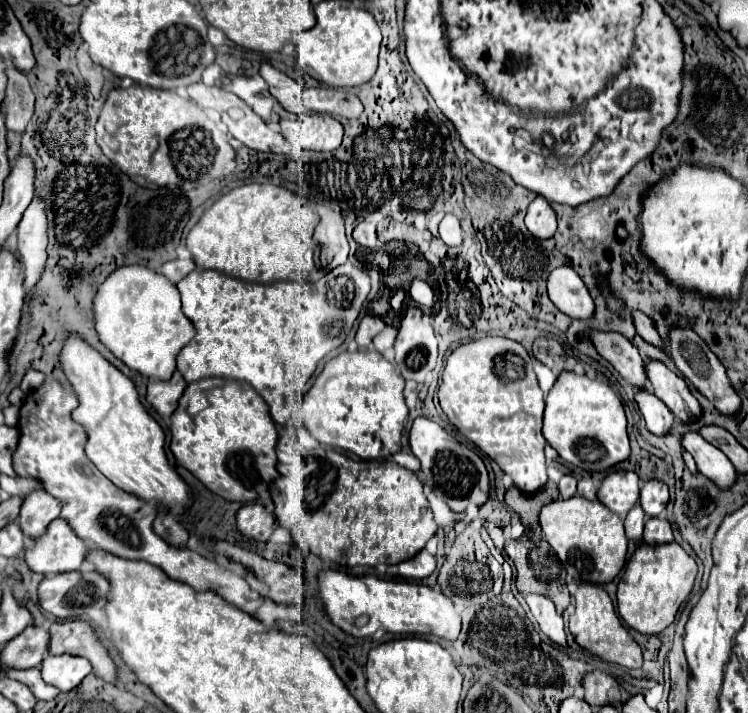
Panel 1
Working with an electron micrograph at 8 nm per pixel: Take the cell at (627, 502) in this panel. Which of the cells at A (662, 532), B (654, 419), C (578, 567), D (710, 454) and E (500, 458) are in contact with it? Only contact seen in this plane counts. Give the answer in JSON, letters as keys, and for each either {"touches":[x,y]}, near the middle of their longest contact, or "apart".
{"A":"apart","B":"apart","C":{"touches":[611,510]},"D":"apart","E":"apart"}

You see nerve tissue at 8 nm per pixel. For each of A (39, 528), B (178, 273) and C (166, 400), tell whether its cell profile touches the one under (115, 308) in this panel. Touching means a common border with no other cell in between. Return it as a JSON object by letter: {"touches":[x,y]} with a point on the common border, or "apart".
{"A":"apart","B":{"touches":[168,279]},"C":{"touches":[163,379]}}

